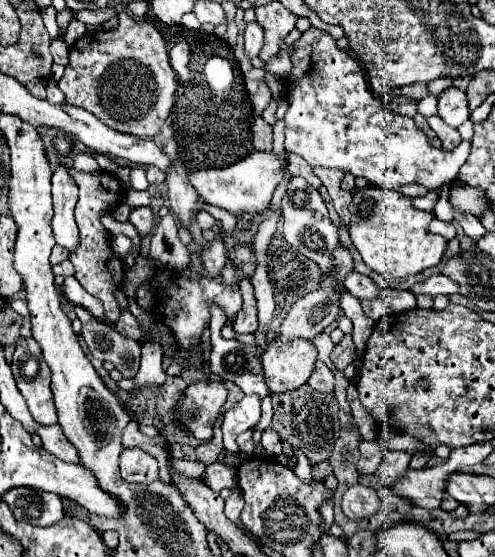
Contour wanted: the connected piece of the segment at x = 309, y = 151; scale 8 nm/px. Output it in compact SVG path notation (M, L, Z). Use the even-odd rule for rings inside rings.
M310 27L302 33L296 47L296 53L292 53L288 113L284 117L288 153L304 157L312 167L342 169L384 189L418 183L428 191L440 191L444 183L458 177L458 169L470 153L471 141L462 140L452 153L434 149L410 117L390 113L368 91L362 67L336 47L330 33Z

